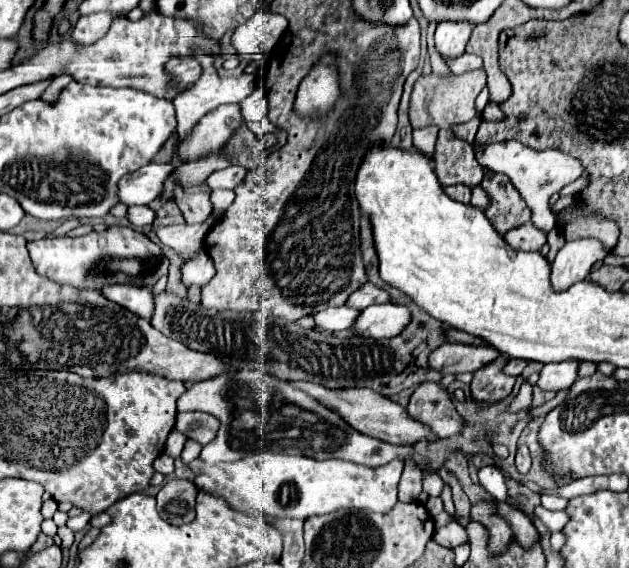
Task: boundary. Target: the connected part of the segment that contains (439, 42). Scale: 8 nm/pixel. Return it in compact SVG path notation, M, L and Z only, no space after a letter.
M440 21L436 27L436 49L440 55L458 57L470 39L472 25L468 21Z

